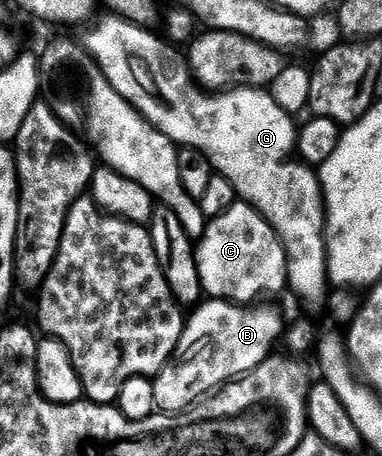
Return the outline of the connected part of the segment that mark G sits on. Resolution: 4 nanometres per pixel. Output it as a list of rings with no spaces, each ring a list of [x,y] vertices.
[[[107,16],[85,38],[82,38],[82,45],[89,54],[92,55],[98,65],[100,71],[106,76],[106,80],[110,80],[110,84],[114,88],[114,92],[118,92],[118,96],[122,96],[129,102],[133,108],[140,113],[151,126],[157,126],[158,129],[165,134],[171,142],[175,142],[177,147],[183,148],[189,146],[198,152],[202,152],[210,160],[213,171],[222,176],[226,176],[226,180],[230,180],[230,184],[234,184],[236,189],[237,199],[243,200],[248,205],[253,206],[266,221],[276,229],[280,235],[282,244],[286,248],[286,260],[288,261],[288,286],[296,294],[301,294],[304,298],[309,298],[310,301],[316,302],[320,297],[323,299],[329,293],[330,283],[328,280],[328,246],[324,242],[324,191],[320,188],[319,173],[307,162],[294,156],[298,150],[298,126],[293,115],[287,114],[276,101],[273,100],[271,93],[264,88],[229,88],[219,92],[205,92],[194,81],[194,75],[189,67],[188,59],[183,53],[180,54],[175,45],[171,41],[165,40],[159,34],[151,34],[151,29],[138,26],[134,22],[128,22],[125,18],[119,16]]]

